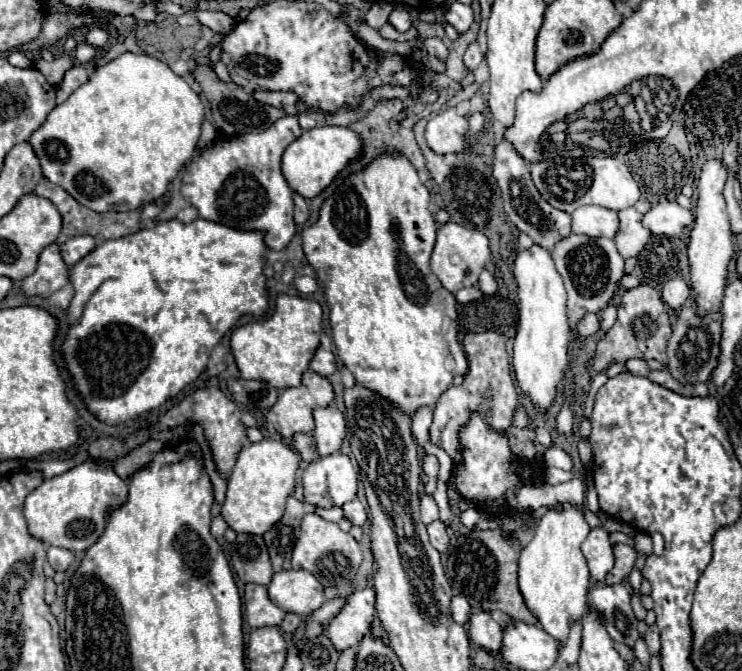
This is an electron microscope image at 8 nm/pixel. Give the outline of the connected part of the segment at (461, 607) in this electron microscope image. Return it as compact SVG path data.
M455 596L451 600L451 616L457 624L467 624L469 622L469 616L471 616L471 606L467 602L465 596Z

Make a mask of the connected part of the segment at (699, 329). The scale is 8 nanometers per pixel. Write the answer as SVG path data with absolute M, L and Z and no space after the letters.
M689 304L683 306L677 324L673 328L673 336L667 344L667 356L669 356L667 370L681 384L707 382L709 374L713 372L713 366L717 366L719 342L721 342L721 314L717 312L709 314L709 318L697 318L697 314L693 314L693 306Z

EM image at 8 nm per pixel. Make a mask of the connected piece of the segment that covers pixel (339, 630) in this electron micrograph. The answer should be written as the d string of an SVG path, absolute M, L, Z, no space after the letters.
M373 588L355 590L347 596L343 608L325 626L325 636L337 650L357 648L365 634L371 634L375 614Z

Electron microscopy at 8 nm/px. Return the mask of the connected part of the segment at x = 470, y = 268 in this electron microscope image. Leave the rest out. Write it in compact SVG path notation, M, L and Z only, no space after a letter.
M447 222L437 228L437 242L431 254L431 270L441 280L443 288L447 288L451 294L457 294L457 290L477 284L477 278L487 266L489 256L489 240L485 234L479 230L467 230L455 222Z

